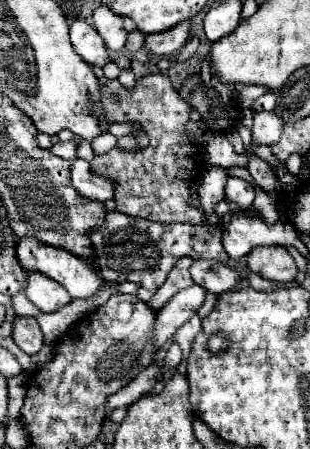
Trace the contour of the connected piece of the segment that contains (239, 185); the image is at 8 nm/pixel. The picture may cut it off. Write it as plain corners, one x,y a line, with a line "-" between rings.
230,177
228,179
228,183
226,183
226,199
228,201
240,205
242,209
248,209
254,201
254,195
256,195
254,187
248,181
244,181
240,177

